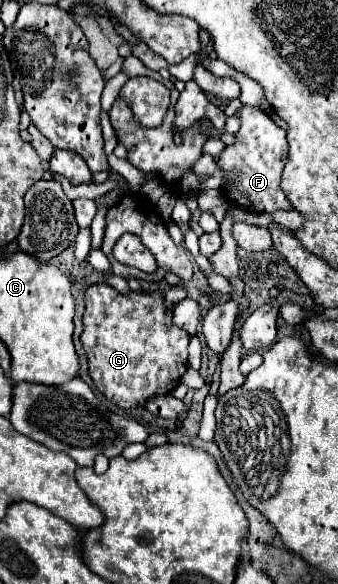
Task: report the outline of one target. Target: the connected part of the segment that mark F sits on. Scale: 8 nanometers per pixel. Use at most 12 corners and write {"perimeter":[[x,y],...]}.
{"perimeter":[[242,105],[236,141],[216,165],[220,191],[258,213],[290,211],[280,189],[286,131]]}

